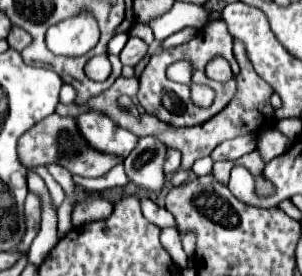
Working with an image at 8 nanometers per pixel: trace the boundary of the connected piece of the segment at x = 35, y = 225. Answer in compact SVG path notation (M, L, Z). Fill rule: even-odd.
M29 193L27 201L25 201L25 225L27 225L27 229L25 229L25 235L17 247L19 253L25 253L31 245L31 241L35 239L35 235L39 233L39 221L41 221L39 215L41 215L41 201L33 193Z

